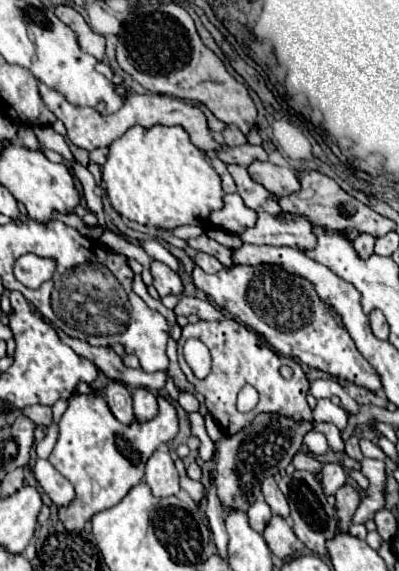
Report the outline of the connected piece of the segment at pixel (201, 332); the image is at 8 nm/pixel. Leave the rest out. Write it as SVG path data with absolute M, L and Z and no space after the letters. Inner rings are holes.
M226 319L226 321L220 321L220 323L216 323L216 321L198 321L196 325L188 323L182 329L182 337L178 341L178 363L180 363L180 369L184 371L186 379L194 385L196 393L206 397L206 409L216 419L216 423L220 425L224 435L240 433L242 429L246 429L252 423L254 415L262 413L262 411L288 417L288 419L293 419L296 423L300 423L300 420L314 422L312 410L306 399L306 391L308 391L310 383L304 377L304 371L298 365L298 361L294 361L292 357L278 355L256 331L236 323L234 319ZM188 337L200 339L208 347L208 351L212 355L212 369L210 369L210 375L204 381L198 379L192 373L192 369L188 367L188 363L184 361L182 345L184 345L184 341ZM282 365L292 367L292 371L294 371L292 379L284 379L280 375L280 367ZM244 385L256 387L258 393L260 393L260 401L258 401L258 405L252 411L240 413L236 409L236 395L238 395L238 391Z

